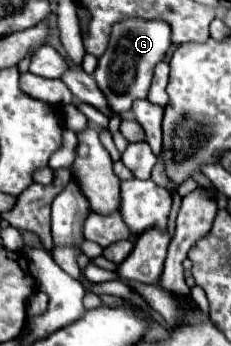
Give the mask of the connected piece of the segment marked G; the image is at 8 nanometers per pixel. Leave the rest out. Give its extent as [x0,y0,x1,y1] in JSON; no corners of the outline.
[92,17,172,113]

